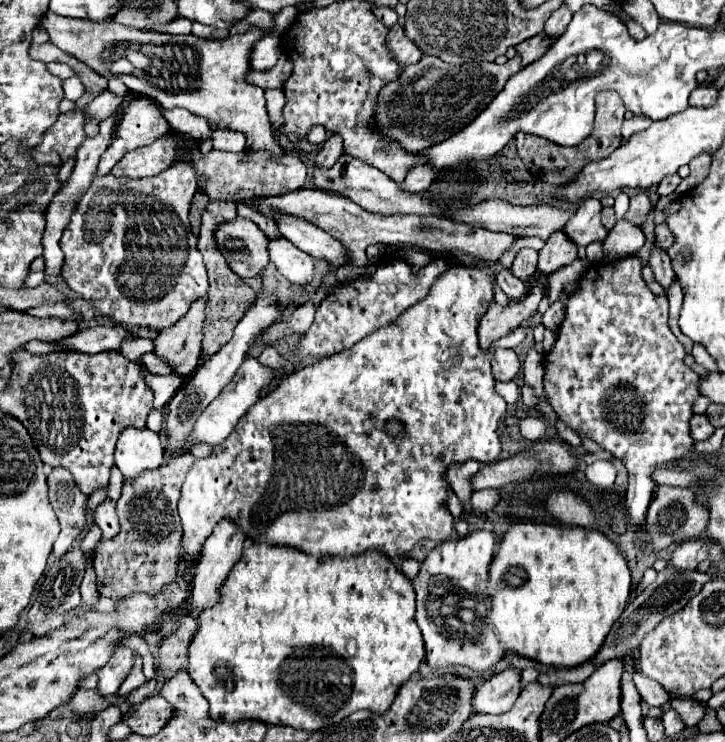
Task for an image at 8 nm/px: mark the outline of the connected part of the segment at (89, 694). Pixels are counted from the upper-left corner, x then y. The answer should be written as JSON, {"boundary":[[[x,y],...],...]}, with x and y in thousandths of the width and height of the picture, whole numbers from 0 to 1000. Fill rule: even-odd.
{"boundary":[[[110,927],[110,933],[105,933],[102,943],[97,943],[94,949],[88,949],[91,954],[108,960],[108,962],[135,962],[143,954],[154,951],[157,946],[149,946],[138,933],[132,930],[116,930]]]}

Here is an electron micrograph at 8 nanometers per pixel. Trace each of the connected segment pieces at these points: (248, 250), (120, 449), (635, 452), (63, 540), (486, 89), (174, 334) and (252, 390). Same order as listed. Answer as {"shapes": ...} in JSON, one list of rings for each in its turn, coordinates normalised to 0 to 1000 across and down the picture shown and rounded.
{"shapes":[[[[339,294],[306,302],[298,313],[301,334],[312,348],[314,358],[331,375],[361,375],[372,353],[370,321],[364,313]]],[[[185,580],[168,582],[160,598],[160,628],[171,647],[185,647],[201,633],[215,633],[226,625],[226,604],[215,582]]],[[[877,345],[844,350],[839,356],[819,356],[800,377],[800,388],[783,402],[781,426],[770,445],[764,469],[750,480],[750,526],[764,555],[792,582],[814,588],[828,604],[841,606],[861,623],[869,644],[863,660],[863,685],[869,690],[872,722],[880,741],[886,739],[891,690],[899,674],[902,650],[897,636],[905,625],[927,623],[954,612],[954,588],[949,566],[954,563],[954,542],[966,534],[960,526],[963,504],[957,504],[941,482],[943,466],[921,442],[921,402],[905,399],[894,391],[883,372],[886,353]]],[[[74,631],[66,639],[66,671],[86,712],[74,730],[72,747],[86,752],[119,712],[116,690],[121,668],[105,660],[105,652],[99,652],[99,639],[91,631]]],[[[745,43],[723,54],[723,59],[714,59],[712,75],[692,89],[681,84],[621,89],[601,75],[585,75],[579,84],[560,89],[552,108],[527,119],[519,148],[521,178],[546,186],[566,205],[582,205],[596,194],[607,194],[610,189],[643,173],[665,148],[670,148],[684,127],[695,119],[698,108],[750,75],[761,57],[764,51],[753,49],[753,43]]],[[[284,402],[273,404],[265,410],[254,429],[248,429],[240,439],[223,445],[212,458],[212,477],[226,485],[243,507],[259,509],[273,493],[284,412]]],[[[353,482],[339,485],[339,488],[328,496],[328,501],[326,501],[326,507],[320,509],[320,515],[309,523],[309,528],[303,528],[303,534],[276,558],[276,563],[270,566],[268,580],[265,580],[265,585],[262,585],[262,590],[259,590],[259,598],[248,606],[248,612],[259,612],[270,598],[290,598],[290,601],[306,598],[306,596],[317,588],[317,582],[323,580],[323,574],[328,571],[328,566],[342,555],[342,550],[345,550],[350,542],[356,542],[356,528],[359,528],[375,509],[381,509],[381,504],[378,504],[375,499],[370,499],[367,493],[361,493]]]]}

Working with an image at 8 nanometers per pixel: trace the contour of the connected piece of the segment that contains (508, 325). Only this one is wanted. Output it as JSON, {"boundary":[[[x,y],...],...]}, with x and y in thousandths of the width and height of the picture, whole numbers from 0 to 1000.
{"boundary":[[[742,380],[731,388],[731,394],[717,407],[709,407],[701,415],[692,415],[690,410],[679,407],[673,420],[668,423],[668,429],[662,429],[659,437],[662,469],[673,472],[684,458],[701,453],[720,434],[731,431],[739,423],[748,402],[750,402],[750,383]]]}

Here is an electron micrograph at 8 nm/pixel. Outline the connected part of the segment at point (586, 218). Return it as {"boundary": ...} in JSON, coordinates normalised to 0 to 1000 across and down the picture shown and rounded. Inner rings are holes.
{"boundary":[[[822,267],[806,270],[806,275],[797,278],[794,291],[778,305],[778,315],[794,329],[794,332],[811,332],[817,326],[833,323],[839,318],[839,310],[828,299],[828,283],[830,275]]]}

